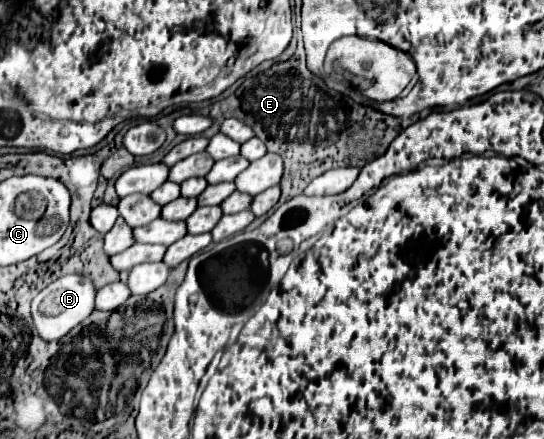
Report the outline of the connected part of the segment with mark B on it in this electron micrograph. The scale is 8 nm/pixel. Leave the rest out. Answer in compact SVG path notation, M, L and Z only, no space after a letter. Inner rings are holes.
M66 274L56 282L52 282L50 286L46 286L32 302L32 318L38 334L48 342L60 340L62 336L66 336L74 326L78 326L96 310L94 306L96 292L98 290L94 282L90 280L90 276L84 276L84 274Z

